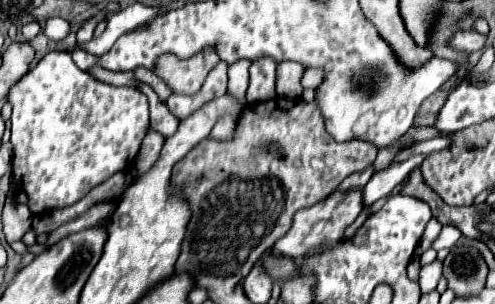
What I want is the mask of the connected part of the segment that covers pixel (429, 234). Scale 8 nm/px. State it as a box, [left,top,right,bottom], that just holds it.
[414,217,442,256]

